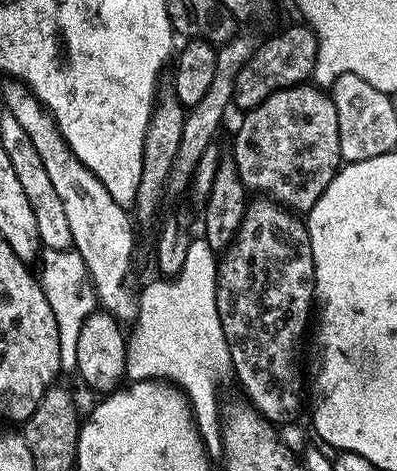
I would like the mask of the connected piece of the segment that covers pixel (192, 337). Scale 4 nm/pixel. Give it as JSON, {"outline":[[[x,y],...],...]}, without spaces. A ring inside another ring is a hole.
{"outline":[[[204,238],[190,239],[187,246],[187,258],[183,261],[183,270],[179,270],[179,274],[172,278],[157,278],[154,284],[146,286],[142,292],[139,292],[137,302],[137,318],[132,321],[131,331],[127,336],[125,346],[125,374],[129,378],[144,378],[147,380],[156,380],[162,378],[164,381],[172,382],[176,387],[185,393],[189,400],[189,406],[193,409],[193,419],[197,421],[197,431],[201,434],[201,441],[205,444],[205,451],[210,454],[217,454],[221,451],[221,424],[219,421],[219,404],[217,408],[217,371],[223,366],[229,364],[229,347],[225,341],[223,334],[223,326],[219,322],[219,310],[217,309],[217,261],[218,253],[213,253],[214,245]]]}

